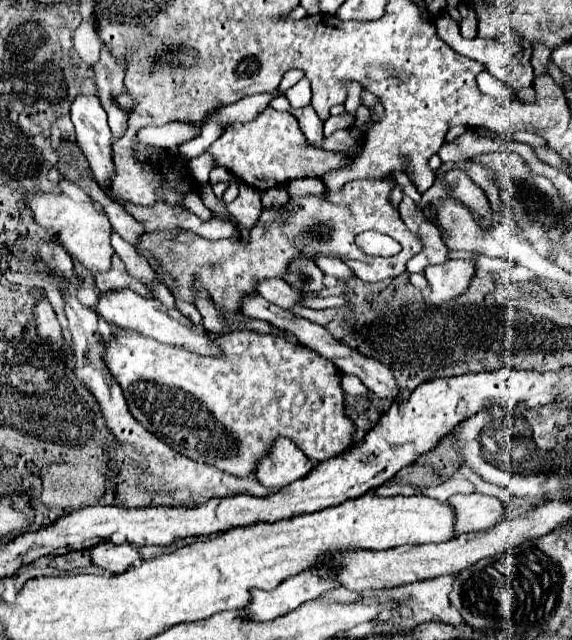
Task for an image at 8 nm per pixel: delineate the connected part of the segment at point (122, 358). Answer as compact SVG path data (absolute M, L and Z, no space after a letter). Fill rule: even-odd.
M125 332L125 336L119 336L119 338L113 338L111 342L105 342L105 362L113 374L113 378L117 378L117 382L121 384L123 388L123 394L125 394L125 400L129 404L129 410L133 414L133 418L137 422L141 422L141 426L145 430L149 430L151 434L155 434L159 440L163 440L167 446L171 446L173 450L177 450L179 454L187 456L187 458L193 458L195 462L205 462L205 464L211 464L211 466L217 466L219 470L227 472L227 474L233 474L233 476L249 476L251 472L255 472L257 464L261 458L265 458L273 446L273 442L283 436L283 438L289 438L291 442L295 442L295 446L299 446L299 450L311 458L311 460L329 460L333 456L339 456L343 454L345 450L351 448L351 438L353 438L353 432L355 432L355 424L353 420L345 414L345 406L343 406L343 390L341 390L341 384L339 384L339 372L335 368L335 364L327 358L323 358L321 354L317 354L315 350L309 350L305 346L293 346L289 344L287 340L283 338L277 338L277 336L261 336L261 334L253 334L253 332L231 332L231 334L225 334L225 336L215 336L215 334L209 334L213 340L219 342L219 346L223 348L223 356L221 358L203 358L203 356L197 356L197 354L191 354L187 350L179 350L175 346L169 346L169 344L161 344L157 340L151 340L151 338L145 338L137 332Z

